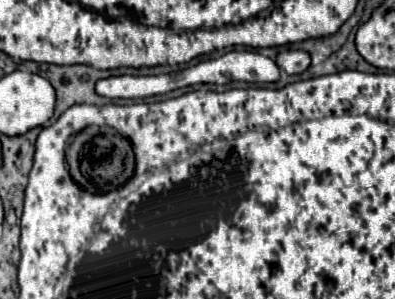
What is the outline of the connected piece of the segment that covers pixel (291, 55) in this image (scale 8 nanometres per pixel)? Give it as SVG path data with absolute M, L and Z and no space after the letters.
M283 50L277 54L275 58L277 66L283 68L287 74L301 74L307 70L307 66L311 64L311 58L307 52L303 50Z

